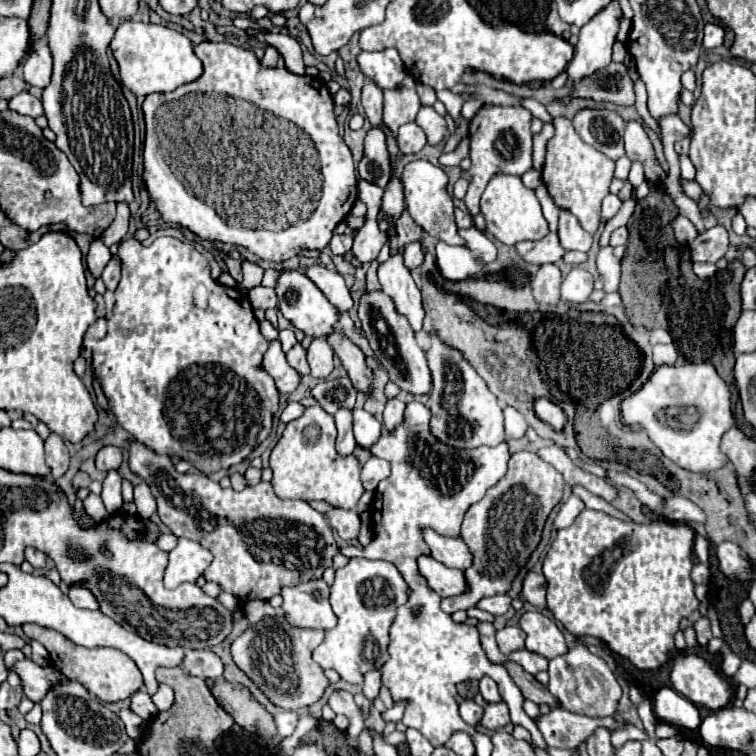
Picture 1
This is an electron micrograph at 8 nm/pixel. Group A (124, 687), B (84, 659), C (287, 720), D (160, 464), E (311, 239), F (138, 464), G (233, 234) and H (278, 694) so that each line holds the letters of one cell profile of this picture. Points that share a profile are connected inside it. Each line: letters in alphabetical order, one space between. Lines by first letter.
A B
C
D F
E G
H

